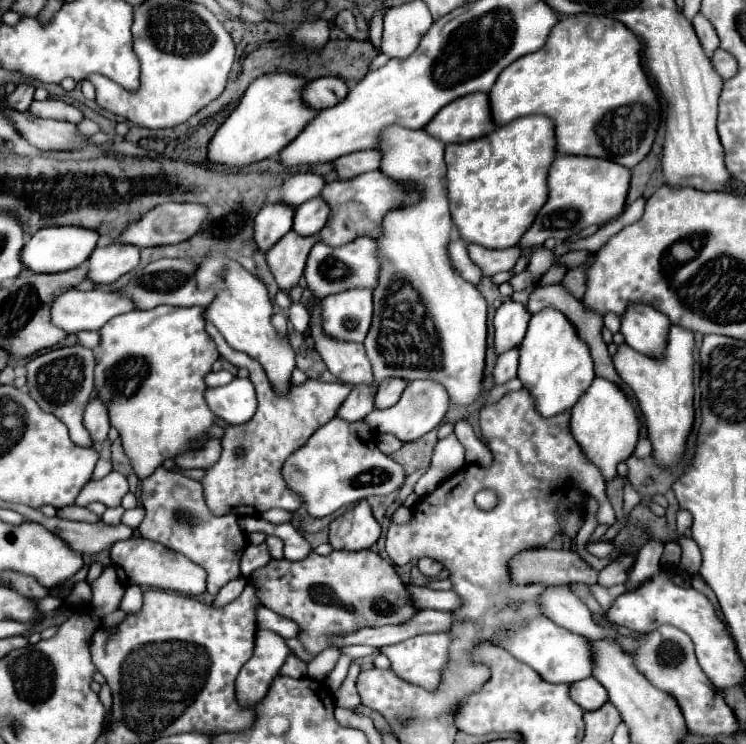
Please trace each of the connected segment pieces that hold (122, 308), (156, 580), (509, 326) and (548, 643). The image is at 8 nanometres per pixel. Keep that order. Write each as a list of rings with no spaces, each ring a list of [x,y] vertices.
[[[101,289],[91,291],[67,291],[59,295],[51,305],[51,323],[65,333],[97,331],[109,319],[133,311],[133,303],[117,293]]]
[[[131,537],[115,543],[111,547],[111,561],[125,585],[149,585],[189,597],[207,591],[207,571],[201,565],[195,565],[189,561],[189,557],[183,557],[181,553],[175,553],[165,545],[159,545],[145,537]]]
[[[507,301],[497,309],[495,319],[493,319],[497,355],[519,347],[527,331],[529,319],[531,319],[531,313],[521,303],[515,303],[515,301]]]
[[[537,617],[529,621],[523,629],[513,633],[505,641],[505,649],[519,661],[527,663],[549,683],[571,684],[579,679],[587,679],[593,675],[593,649],[591,641],[583,635],[575,635],[559,625],[555,625],[547,617]]]

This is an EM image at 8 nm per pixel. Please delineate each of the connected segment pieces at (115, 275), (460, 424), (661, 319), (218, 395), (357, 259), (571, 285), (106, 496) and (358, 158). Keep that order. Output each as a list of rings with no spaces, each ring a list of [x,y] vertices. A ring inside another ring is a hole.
[[[111,243],[95,247],[87,261],[87,279],[99,287],[115,283],[139,265],[139,247],[127,243]]]
[[[461,419],[455,423],[455,435],[459,437],[461,445],[465,447],[465,461],[467,463],[479,463],[479,465],[489,465],[489,449],[485,447],[483,441],[475,435],[473,427],[469,421]]]
[[[629,305],[621,319],[621,333],[635,351],[661,359],[667,345],[671,321],[649,305]]]
[[[235,377],[229,385],[207,389],[209,409],[229,425],[247,423],[257,409],[255,387],[249,379]]]
[[[357,237],[355,241],[347,243],[347,245],[339,245],[339,249],[331,247],[331,245],[323,245],[323,241],[317,239],[317,243],[313,245],[309,257],[307,257],[307,265],[305,265],[305,279],[323,279],[323,297],[335,293],[335,291],[343,291],[343,289],[353,289],[353,287],[375,287],[377,281],[377,271],[379,271],[379,263],[375,257],[375,241],[369,237]]]
[[[589,257],[587,265],[583,267],[577,267],[573,271],[567,271],[561,285],[575,297],[575,299],[581,299],[583,297],[583,291],[585,291],[585,269],[593,263],[593,257]]]
[[[111,471],[105,479],[101,481],[89,481],[83,491],[79,493],[79,497],[75,499],[75,505],[85,507],[91,501],[99,501],[105,507],[119,507],[123,495],[129,491],[127,487],[127,479],[125,475]]]
[[[375,149],[355,151],[355,153],[335,159],[333,165],[335,165],[335,173],[339,175],[339,179],[351,179],[359,173],[379,169],[379,151]]]

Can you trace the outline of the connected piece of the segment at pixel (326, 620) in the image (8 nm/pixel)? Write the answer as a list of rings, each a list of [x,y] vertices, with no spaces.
[[[361,549],[357,553],[333,551],[327,557],[311,553],[303,561],[287,561],[287,559],[269,561],[265,567],[253,571],[253,579],[259,585],[257,597],[261,605],[295,621],[299,625],[297,639],[305,647],[305,651],[313,657],[323,649],[327,649],[331,645],[331,639],[335,637],[351,635],[363,627],[383,627],[391,623],[403,623],[411,619],[411,615],[417,611],[411,605],[407,589],[401,583],[395,567],[373,549]]]

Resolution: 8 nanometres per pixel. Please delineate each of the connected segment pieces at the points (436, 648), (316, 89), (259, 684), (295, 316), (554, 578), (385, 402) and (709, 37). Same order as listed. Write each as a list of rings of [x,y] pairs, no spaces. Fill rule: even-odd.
[[[435,633],[417,635],[395,645],[387,645],[381,649],[381,653],[387,655],[397,677],[431,691],[437,687],[437,679],[447,663],[447,647],[449,635]]]
[[[319,77],[315,81],[309,81],[303,87],[301,95],[311,109],[321,111],[325,107],[333,107],[347,95],[347,83],[339,77]]]
[[[259,629],[255,637],[255,653],[243,665],[235,681],[239,701],[243,705],[253,705],[261,701],[289,655],[291,649],[287,647],[283,637],[273,631]]]
[[[291,305],[289,313],[287,313],[287,321],[295,327],[295,331],[303,333],[309,327],[309,313],[303,305]]]
[[[529,549],[513,557],[511,577],[515,583],[545,583],[545,585],[569,585],[569,583],[597,583],[599,571],[595,571],[577,551],[555,549]]]
[[[385,379],[375,393],[375,403],[373,403],[375,409],[387,409],[387,407],[395,405],[399,401],[405,385],[407,385],[407,381],[403,381],[403,379]]]
[[[699,11],[699,13],[695,15],[695,19],[693,19],[693,27],[695,27],[695,33],[697,33],[697,37],[699,37],[699,41],[701,41],[703,49],[705,49],[705,53],[707,53],[707,57],[711,57],[713,51],[719,47],[719,37],[717,37],[713,25],[711,25],[711,23],[707,21],[707,17],[703,17],[703,13]]]

